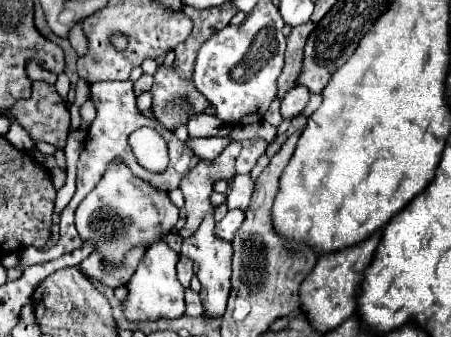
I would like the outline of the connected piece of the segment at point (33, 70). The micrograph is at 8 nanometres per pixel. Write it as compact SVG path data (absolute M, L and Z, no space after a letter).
M31 58L25 68L27 68L27 76L29 76L31 80L43 80L43 82L47 82L47 84L55 84L55 80L57 80L57 74L45 70L35 58Z

